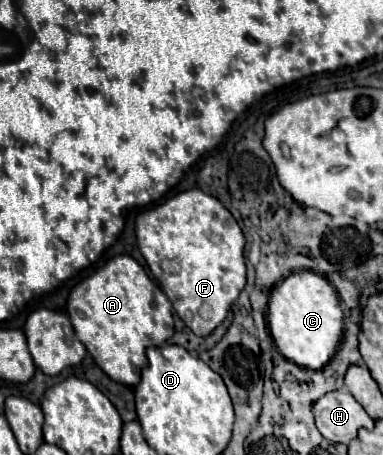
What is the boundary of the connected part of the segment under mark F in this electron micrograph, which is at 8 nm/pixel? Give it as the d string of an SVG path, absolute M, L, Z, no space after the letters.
M190 189L166 199L156 209L144 211L136 221L136 239L146 265L150 267L153 278L170 299L178 317L198 337L210 335L226 319L232 303L238 299L242 287L246 285L244 235L230 211L216 197L206 195L200 189Z

